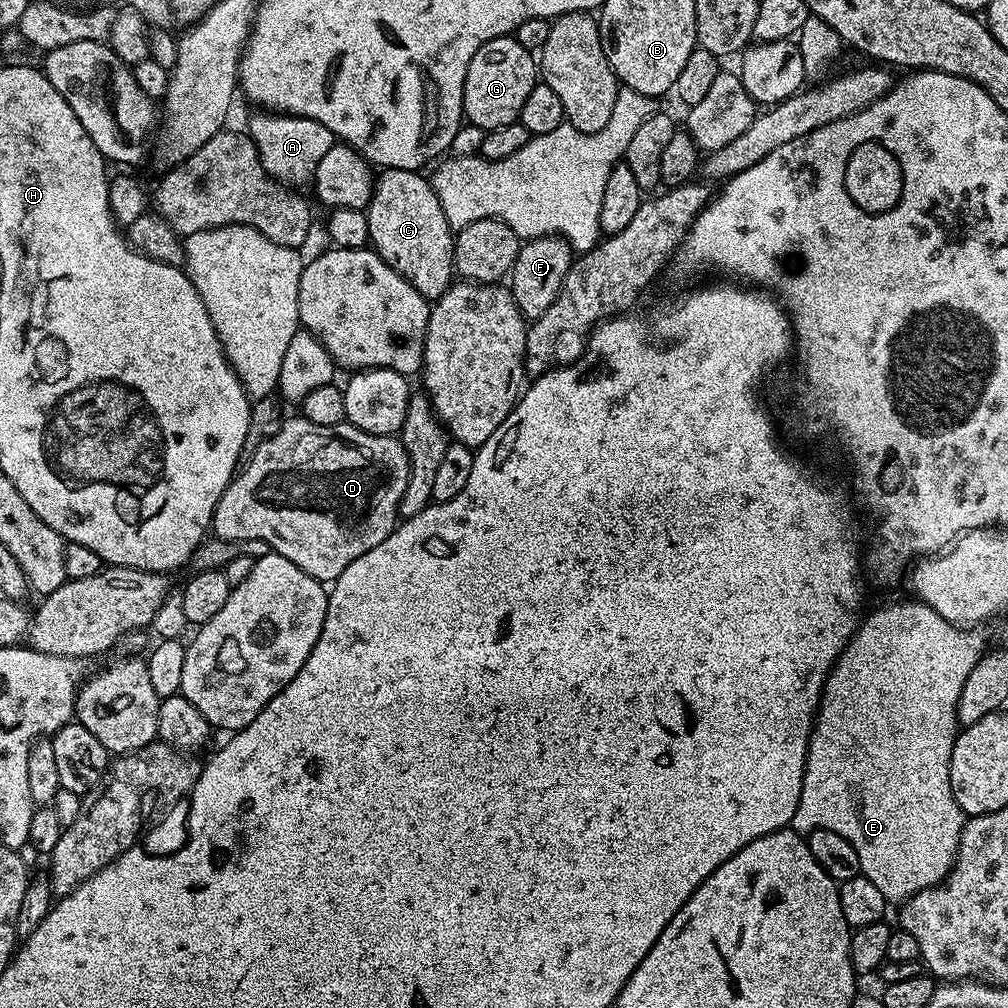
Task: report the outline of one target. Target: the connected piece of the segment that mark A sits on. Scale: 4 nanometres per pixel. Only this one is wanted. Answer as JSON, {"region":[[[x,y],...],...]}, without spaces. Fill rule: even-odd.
{"region":[[[256,110],[248,120],[246,135],[256,144],[264,169],[285,186],[311,185],[318,162],[334,143],[332,132],[322,122],[301,116],[286,116],[271,110]]]}

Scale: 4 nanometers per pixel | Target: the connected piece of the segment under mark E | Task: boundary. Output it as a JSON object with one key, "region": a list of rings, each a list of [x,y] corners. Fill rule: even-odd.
{"region":[[[907,599],[901,604],[888,604],[869,616],[867,613],[860,627],[856,629],[852,641],[844,647],[844,652],[833,666],[832,673],[824,684],[824,695],[820,698],[820,706],[812,725],[812,737],[808,740],[808,757],[802,780],[802,798],[791,822],[791,827],[801,834],[825,828],[846,838],[846,842],[854,846],[854,854],[858,854],[860,875],[870,878],[870,882],[874,882],[874,886],[878,886],[878,890],[882,890],[882,894],[890,902],[903,902],[922,890],[933,888],[935,884],[943,882],[948,877],[948,871],[956,865],[960,835],[966,817],[958,802],[954,802],[954,790],[950,790],[950,754],[958,735],[956,715],[962,686],[966,686],[970,670],[974,670],[974,666],[986,652],[984,636],[980,630],[969,630],[967,627],[946,622],[946,618],[938,614],[938,610],[934,610],[923,600]]]}

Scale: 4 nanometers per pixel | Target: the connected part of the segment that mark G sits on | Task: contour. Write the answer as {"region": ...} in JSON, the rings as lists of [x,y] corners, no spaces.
{"region":[[[515,35],[499,36],[486,42],[478,54],[470,58],[470,70],[466,70],[464,120],[484,132],[517,123],[522,106],[536,83],[537,57],[526,46],[520,45]]]}

